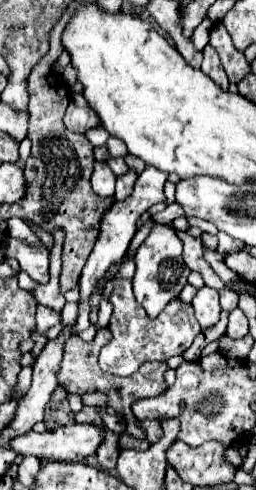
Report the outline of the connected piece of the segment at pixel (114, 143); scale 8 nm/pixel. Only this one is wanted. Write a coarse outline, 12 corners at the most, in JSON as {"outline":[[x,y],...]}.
{"outline":[[110,136],[106,146],[110,156],[128,154],[126,144],[116,136]]}

